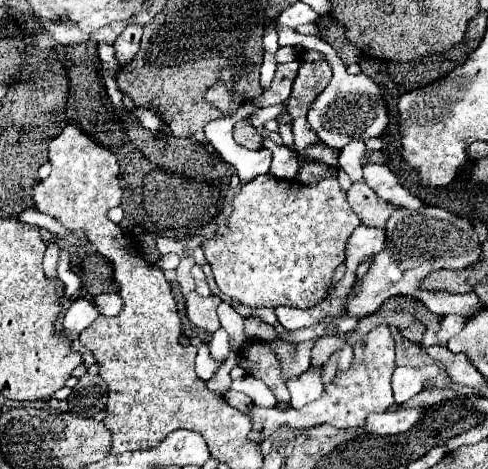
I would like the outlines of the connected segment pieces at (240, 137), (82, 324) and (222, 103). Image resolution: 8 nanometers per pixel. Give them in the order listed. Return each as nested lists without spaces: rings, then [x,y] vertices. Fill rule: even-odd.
[[[241,120],[237,126],[234,126],[233,136],[237,140],[237,144],[241,144],[245,148],[263,148],[263,138],[251,126],[249,120]]]
[[[77,298],[61,320],[63,332],[83,332],[99,316],[91,298]]]
[[[221,80],[205,92],[205,100],[211,102],[213,106],[217,106],[221,110],[221,114],[229,114],[229,110],[231,110],[231,90],[227,90],[227,86],[223,86]]]

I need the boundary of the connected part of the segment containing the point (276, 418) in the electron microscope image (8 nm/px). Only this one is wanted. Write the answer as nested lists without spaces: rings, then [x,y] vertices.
[[[383,324],[369,332],[361,342],[355,344],[355,358],[353,368],[341,376],[333,378],[333,382],[325,388],[323,396],[299,410],[295,408],[263,408],[253,404],[251,412],[247,414],[253,422],[253,430],[249,438],[253,442],[267,440],[277,428],[289,426],[293,430],[313,428],[319,424],[331,424],[335,428],[351,428],[351,426],[363,426],[367,414],[371,412],[385,412],[393,404],[393,392],[391,392],[391,374],[395,370],[395,344],[393,336],[389,332],[389,326]]]

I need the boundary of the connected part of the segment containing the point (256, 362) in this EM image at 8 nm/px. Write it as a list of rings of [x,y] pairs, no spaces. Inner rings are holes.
[[[251,342],[251,346],[241,352],[241,368],[245,368],[247,374],[263,380],[275,394],[277,402],[289,402],[289,390],[281,378],[279,360],[271,354],[271,348],[261,346],[261,342]]]

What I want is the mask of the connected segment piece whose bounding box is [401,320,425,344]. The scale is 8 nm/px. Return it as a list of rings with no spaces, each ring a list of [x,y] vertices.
[[[417,320],[417,322],[415,322],[415,324],[411,324],[407,330],[401,330],[401,334],[403,334],[407,340],[411,340],[411,342],[419,344],[419,342],[421,342],[421,338],[423,338],[423,334],[425,334],[425,324],[421,324],[421,322]]]

